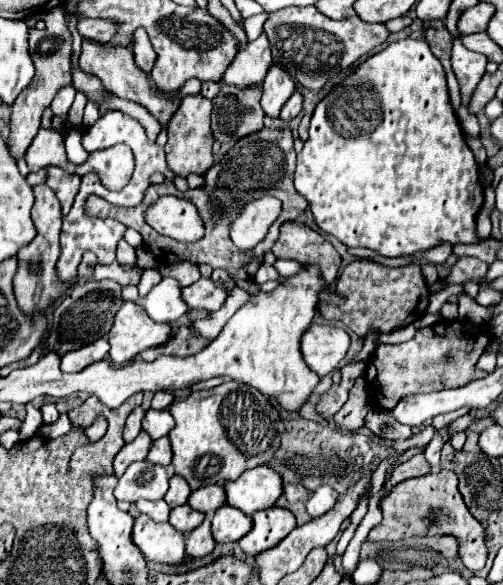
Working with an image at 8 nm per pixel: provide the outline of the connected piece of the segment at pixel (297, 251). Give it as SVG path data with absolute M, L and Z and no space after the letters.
M285 221L281 225L281 237L273 247L279 259L297 259L299 263L317 263L321 269L321 279L331 285L336 280L341 265L341 257L323 235L311 227L295 221Z

